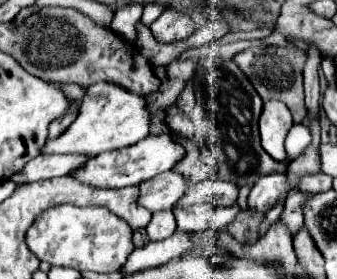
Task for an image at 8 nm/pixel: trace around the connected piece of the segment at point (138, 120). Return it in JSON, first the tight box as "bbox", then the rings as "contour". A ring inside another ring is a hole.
{"bbox":[43,81,149,157],"contour":[[[101,81],[85,89],[85,95],[79,103],[77,119],[57,139],[47,139],[47,143],[43,145],[43,153],[51,155],[79,153],[85,157],[93,157],[103,151],[135,145],[147,135],[149,135],[149,111],[145,109],[145,99],[125,91],[123,87]]]}

